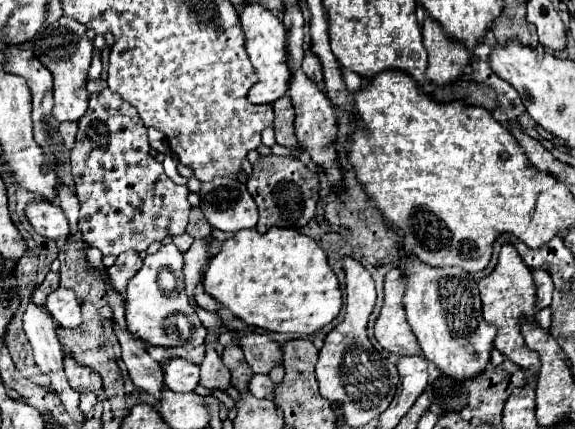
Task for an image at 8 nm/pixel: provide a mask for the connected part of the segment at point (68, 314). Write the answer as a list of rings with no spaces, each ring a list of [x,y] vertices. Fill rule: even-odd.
[[[55,289],[45,303],[45,309],[51,313],[53,321],[59,327],[79,327],[81,325],[81,305],[71,289]]]

